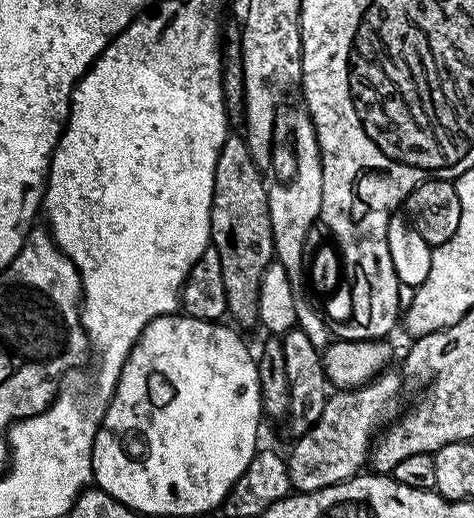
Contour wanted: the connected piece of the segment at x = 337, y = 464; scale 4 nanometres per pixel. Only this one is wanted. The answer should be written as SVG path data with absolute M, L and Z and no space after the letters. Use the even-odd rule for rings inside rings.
M384 370L374 380L357 388L335 390L328 395L321 418L317 418L310 432L304 432L296 439L299 441L285 456L291 487L296 493L325 490L364 471L373 447L373 437L381 426L394 421L400 411L399 395L403 392L405 380L398 371L391 371Z

